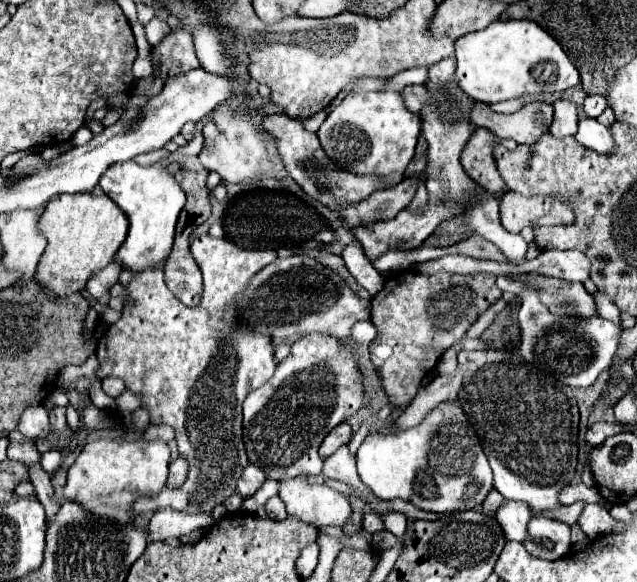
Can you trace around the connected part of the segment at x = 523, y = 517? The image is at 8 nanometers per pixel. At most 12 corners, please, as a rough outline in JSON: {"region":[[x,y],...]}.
{"region":[[522,501],[496,511],[506,539],[524,541],[532,513]]}

